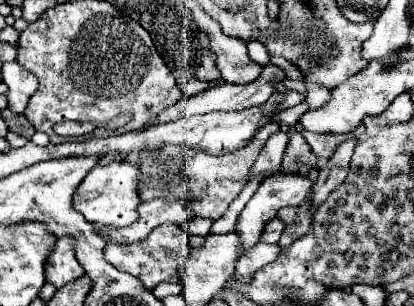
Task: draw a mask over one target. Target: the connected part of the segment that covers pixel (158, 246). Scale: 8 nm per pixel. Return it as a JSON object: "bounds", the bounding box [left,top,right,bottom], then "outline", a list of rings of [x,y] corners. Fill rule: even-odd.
{"bounds":[93,224,189,290],"outline":[[[93,224],[93,226],[97,234],[105,240],[105,250],[103,250],[105,260],[111,262],[117,270],[129,272],[135,278],[139,278],[147,290],[153,290],[159,282],[179,282],[181,280],[181,274],[177,268],[185,264],[189,256],[187,234],[181,230],[181,226],[161,224],[145,240],[135,242],[135,244],[115,244],[113,240],[107,240],[107,236],[103,236],[103,232],[107,232],[107,226],[101,226],[101,224]]]}

